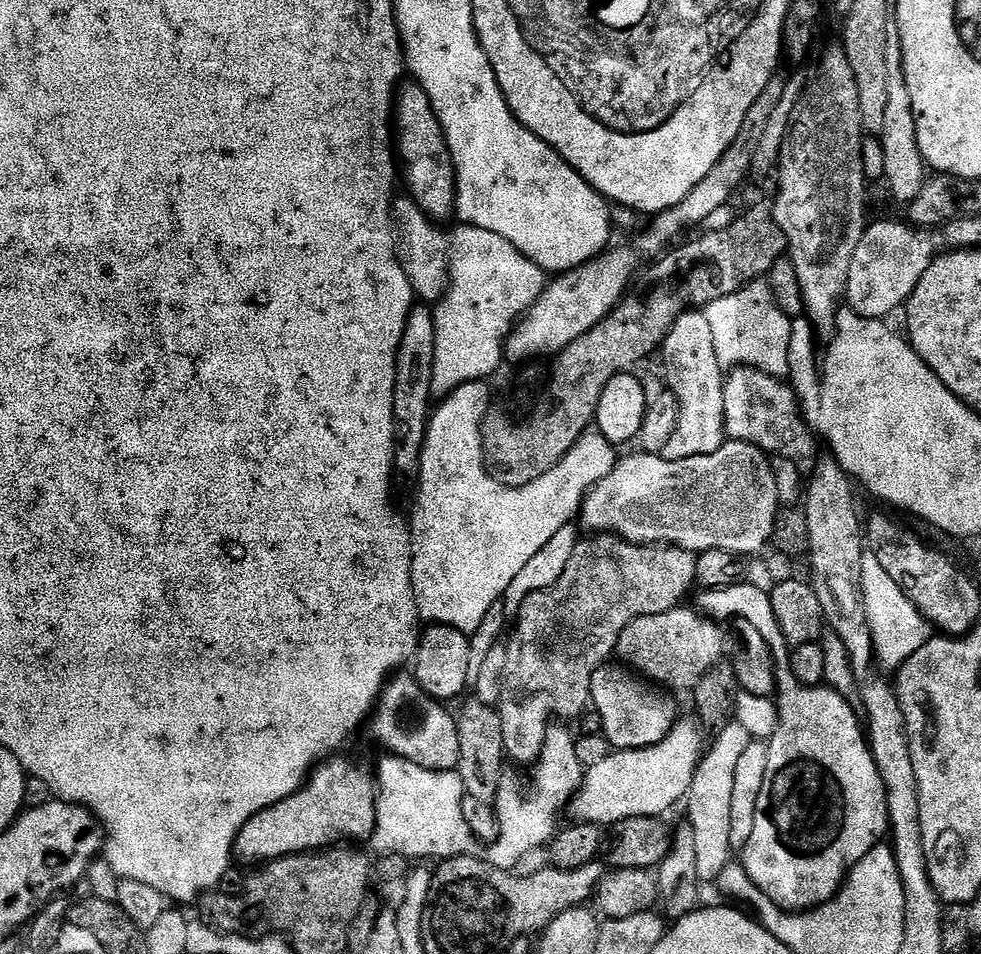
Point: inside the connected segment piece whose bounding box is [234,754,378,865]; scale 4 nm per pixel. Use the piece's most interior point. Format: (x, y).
(337, 804)

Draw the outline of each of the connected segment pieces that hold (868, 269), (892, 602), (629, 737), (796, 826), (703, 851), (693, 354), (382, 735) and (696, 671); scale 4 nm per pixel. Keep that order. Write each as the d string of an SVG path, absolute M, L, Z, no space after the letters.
M880 220L877 224L869 223L850 258L846 304L848 300L847 307L859 316L866 317L867 320L884 320L895 308L903 309L911 298L912 291L918 286L922 274L926 274L926 270L933 262L932 240L928 237L931 235L927 231L917 230L911 223L903 223L899 224L896 220Z
M871 554L860 557L860 593L864 596L864 613L868 619L868 629L872 631L875 663L879 667L881 664L884 668L892 668L891 670L900 669L911 656L922 650L922 646L926 646L928 640L932 639L934 635L932 625L914 606L914 602L906 598L898 582L894 582L894 578L890 578L890 574L886 574L882 566L878 566L878 558Z
M612 667L599 668L592 676L590 704L600 715L602 735L616 750L649 748L662 742L678 719L675 695L623 667Z
M791 686L784 693L781 694L780 700L778 699L778 711L776 714L776 728L772 732L772 735L768 737L766 743L768 745L768 753L766 754L766 778L762 778L762 790L758 794L758 798L754 802L756 808L752 812L752 829L748 832L748 841L744 844L744 857L742 857L742 863L746 874L750 874L750 878L754 882L754 886L758 886L762 890L762 894L766 894L766 898L770 898L770 902L774 902L779 908L783 908L786 912L806 912L810 908L816 908L820 904L826 904L837 892L840 891L847 875L852 871L852 867L856 865L862 858L866 858L866 854L870 854L870 850L875 844L881 843L885 839L886 833L889 831L888 827L888 795L884 789L884 783L882 778L878 774L878 766L874 762L872 757L872 749L868 747L868 741L866 739L865 731L862 729L861 719L852 710L851 706L843 700L839 691L833 690L828 686L817 686L815 688L806 688L803 686Z
M729 722L715 733L716 741L707 745L694 778L688 787L686 805L688 804L687 827L691 828L694 836L694 854L698 879L702 882L714 882L718 874L730 862L728 856L732 852L732 807L734 807L734 770L738 770L738 761L750 737L742 726Z
M685 310L672 321L664 338L664 380L670 391L676 395L676 425L672 433L667 433L662 444L662 455L666 460L682 458L698 458L702 454L714 454L726 442L724 430L724 378L725 369L718 362L718 354L714 354L714 342L710 338L710 324L706 322L703 311Z
M397 671L380 689L370 716L372 736L391 755L406 758L426 770L454 772L458 766L458 726L456 716L444 708L447 707L441 701L424 692L411 671Z
M692 606L666 610L666 614L650 614L646 618L634 618L630 622L630 626L626 626L626 630L622 630L616 643L615 655L621 656L625 660L623 663L633 673L639 674L665 689L685 688L688 690L695 686L715 664L721 663L723 656L720 655L723 652L725 655L726 644L724 648L724 636L720 633L720 628L721 625L717 621L701 614Z

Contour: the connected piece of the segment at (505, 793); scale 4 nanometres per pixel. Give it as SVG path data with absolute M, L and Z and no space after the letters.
M557 726L549 727L546 734L546 740L540 751L540 759L534 765L532 780L532 789L528 792L528 797L523 800L514 789L508 788L509 786L501 787L500 795L498 797L498 820L502 825L504 824L504 833L496 840L496 854L500 858L506 856L513 856L514 859L520 860L532 846L540 844L545 845L554 834L554 827L552 828L552 815L559 810L560 807L567 805L571 801L575 791L580 787L581 782L584 780L585 767L578 762L578 754L576 753L577 737L571 736L564 728L556 728Z

